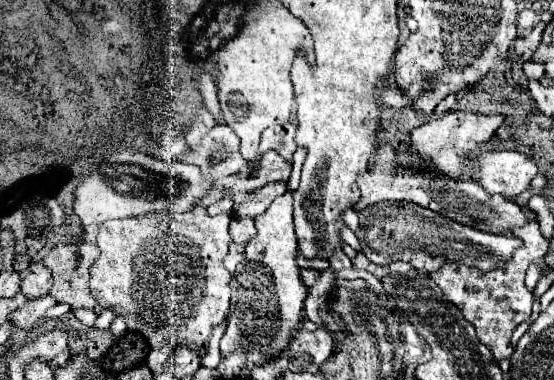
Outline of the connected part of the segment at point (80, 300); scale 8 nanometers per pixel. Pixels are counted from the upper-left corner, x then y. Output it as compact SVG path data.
M58 244L44 258L44 264L52 270L54 284L50 294L56 302L66 302L72 308L94 308L96 300L90 296L88 280L90 266L96 258L96 246L82 244Z

